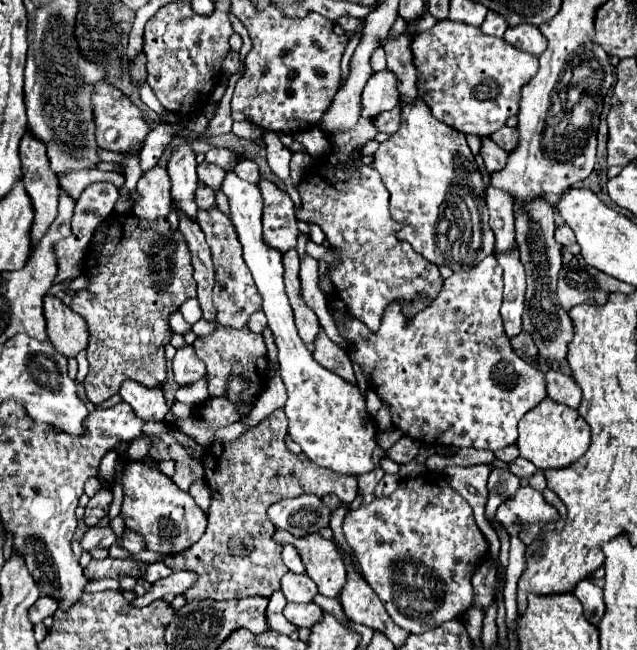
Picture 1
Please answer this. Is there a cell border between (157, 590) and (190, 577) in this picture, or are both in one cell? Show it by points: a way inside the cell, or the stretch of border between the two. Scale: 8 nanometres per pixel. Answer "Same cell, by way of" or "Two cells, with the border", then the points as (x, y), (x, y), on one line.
Same cell, by way of (158, 590)

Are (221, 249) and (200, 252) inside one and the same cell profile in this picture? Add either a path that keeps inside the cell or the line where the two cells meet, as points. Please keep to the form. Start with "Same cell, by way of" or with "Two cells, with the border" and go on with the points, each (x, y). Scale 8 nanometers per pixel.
Two cells, with the border (197, 221), (210, 247), (211, 259), (215, 270), (215, 284), (212, 292), (213, 303), (217, 310), (215, 322)

